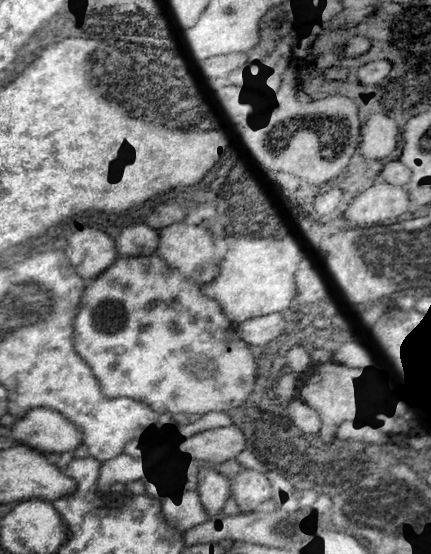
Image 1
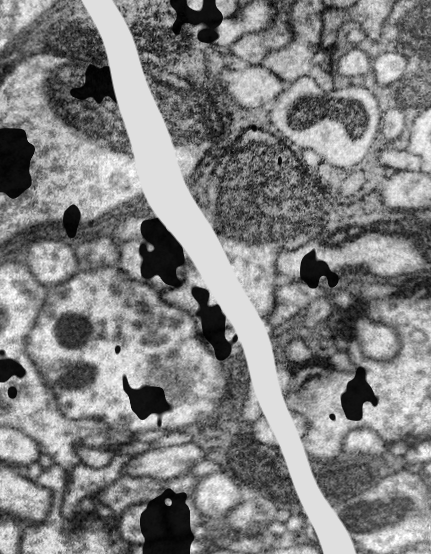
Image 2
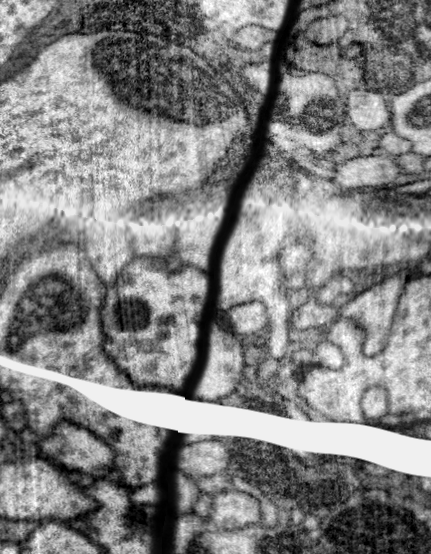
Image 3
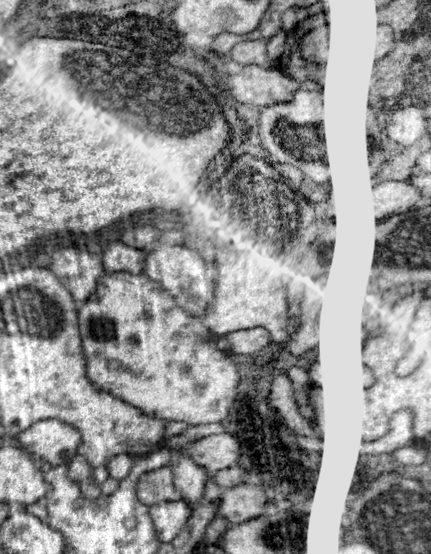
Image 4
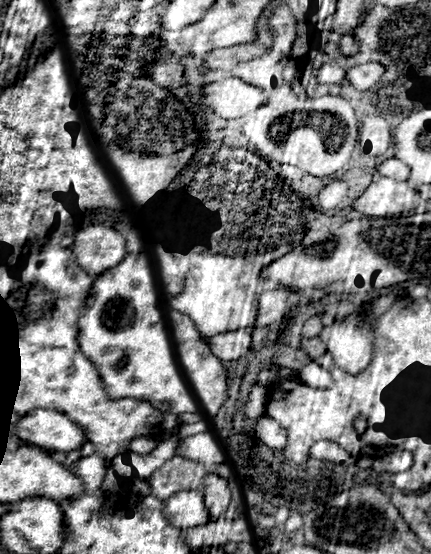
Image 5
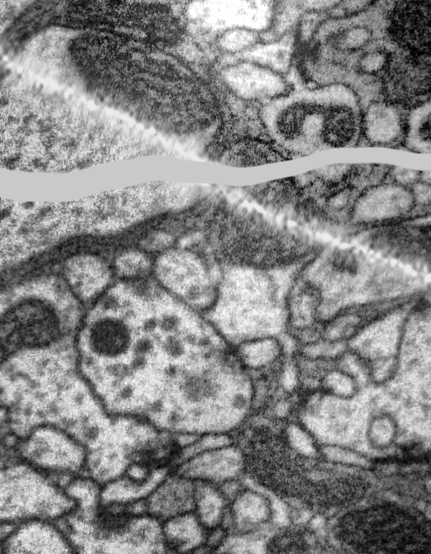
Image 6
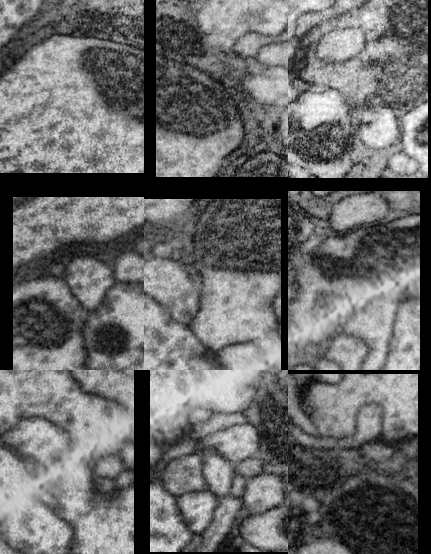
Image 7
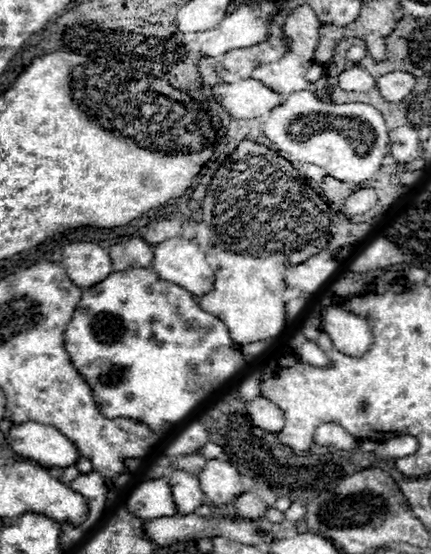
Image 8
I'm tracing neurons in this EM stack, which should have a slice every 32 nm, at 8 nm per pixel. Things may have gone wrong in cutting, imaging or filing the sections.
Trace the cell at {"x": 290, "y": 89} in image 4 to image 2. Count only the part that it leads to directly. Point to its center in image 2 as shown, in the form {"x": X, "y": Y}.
{"x": 254, "y": 88}

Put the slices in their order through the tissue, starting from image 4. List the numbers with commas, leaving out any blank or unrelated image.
4, 7, 3, 6, 1, 5, 8, 2

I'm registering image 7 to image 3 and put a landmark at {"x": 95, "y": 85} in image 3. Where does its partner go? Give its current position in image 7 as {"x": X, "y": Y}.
{"x": 80, "y": 92}

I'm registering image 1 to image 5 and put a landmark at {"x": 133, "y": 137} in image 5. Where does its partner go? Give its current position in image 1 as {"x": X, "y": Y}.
{"x": 172, "y": 116}

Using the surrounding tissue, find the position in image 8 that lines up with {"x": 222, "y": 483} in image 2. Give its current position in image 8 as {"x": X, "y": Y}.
{"x": 222, "y": 468}

